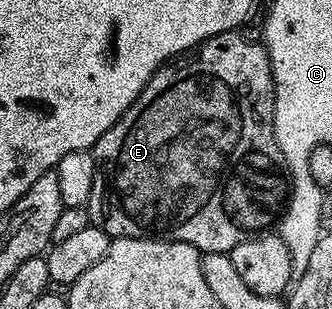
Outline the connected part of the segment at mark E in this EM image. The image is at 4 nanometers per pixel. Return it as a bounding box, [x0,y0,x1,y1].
[90,30,290,254]

